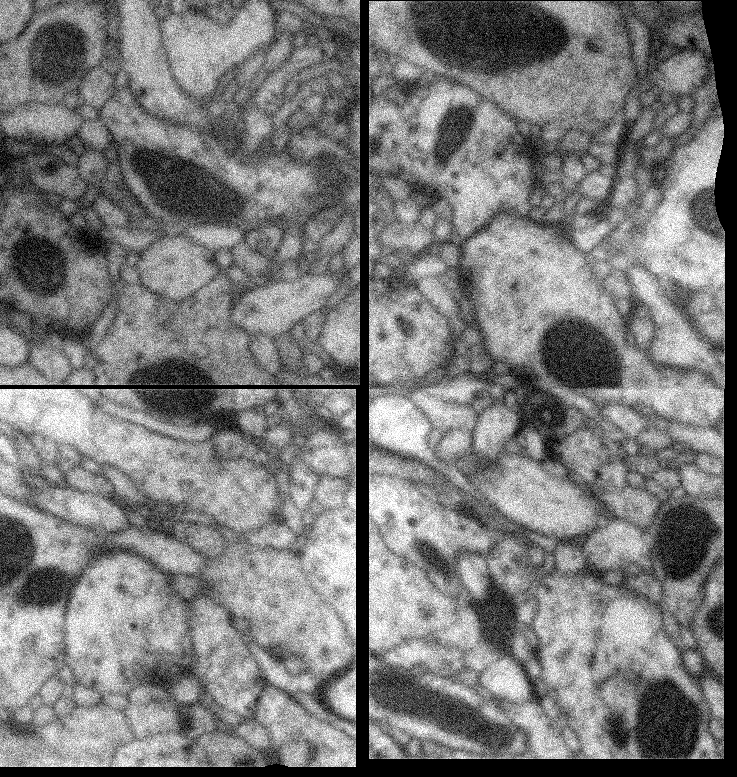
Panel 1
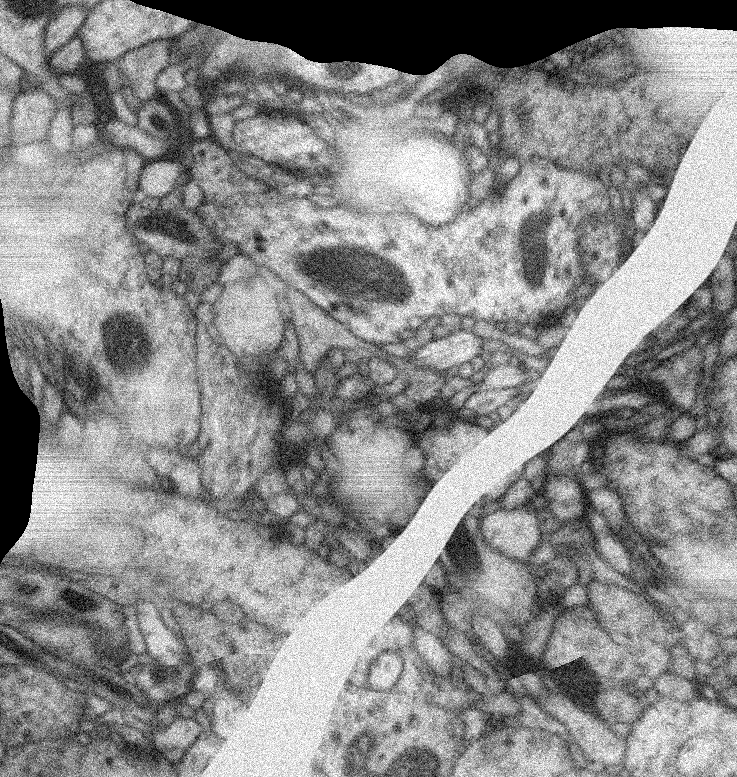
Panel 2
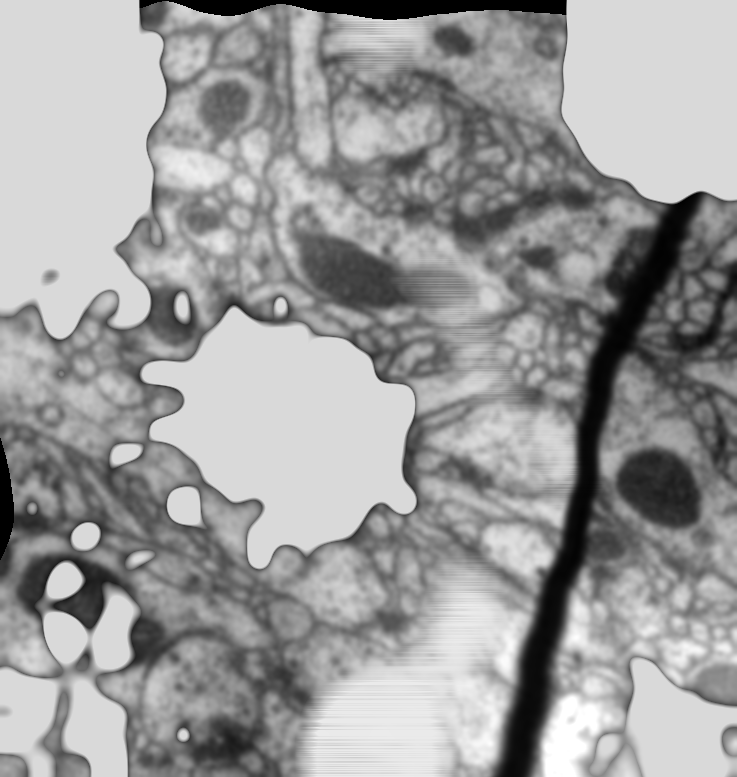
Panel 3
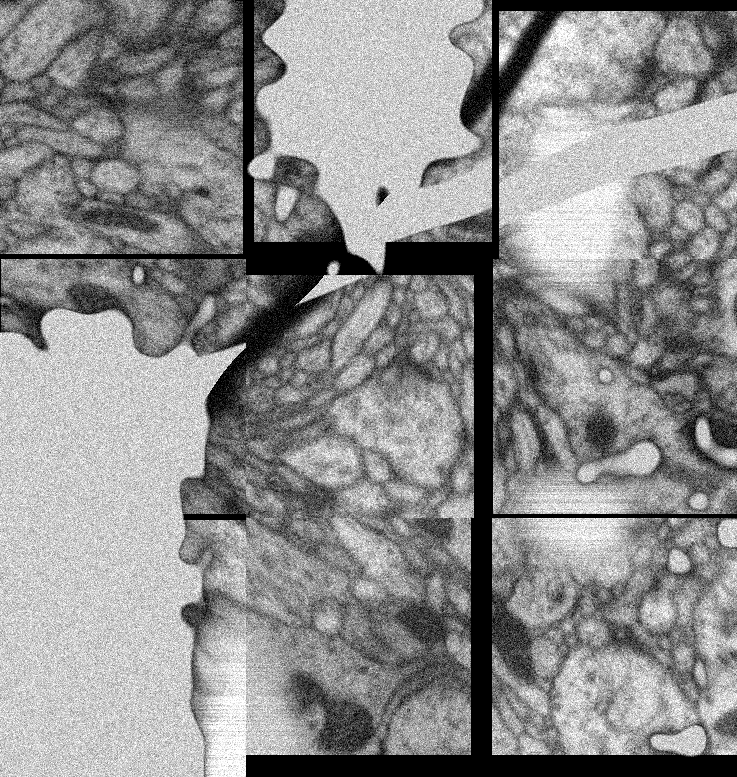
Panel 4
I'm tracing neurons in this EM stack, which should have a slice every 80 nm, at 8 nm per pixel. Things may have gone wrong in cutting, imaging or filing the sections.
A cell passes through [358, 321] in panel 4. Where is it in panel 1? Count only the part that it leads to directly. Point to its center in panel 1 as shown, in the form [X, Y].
[273, 309]

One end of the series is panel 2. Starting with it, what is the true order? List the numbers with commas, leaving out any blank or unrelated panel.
2, 4, 3, 1

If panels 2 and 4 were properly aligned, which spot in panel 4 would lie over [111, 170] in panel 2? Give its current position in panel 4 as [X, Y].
[54, 169]

